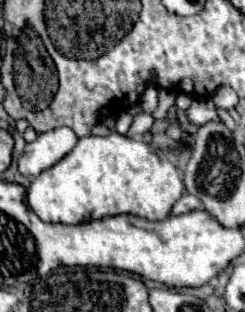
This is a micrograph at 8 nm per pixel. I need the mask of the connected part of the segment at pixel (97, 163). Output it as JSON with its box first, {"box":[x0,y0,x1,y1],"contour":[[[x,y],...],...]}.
{"box":[27,135,183,223],"contour":[[[127,135],[81,137],[75,149],[51,169],[39,173],[29,189],[27,203],[41,221],[79,223],[119,213],[131,213],[149,221],[163,221],[183,193],[183,179],[169,157],[151,143]]]}

